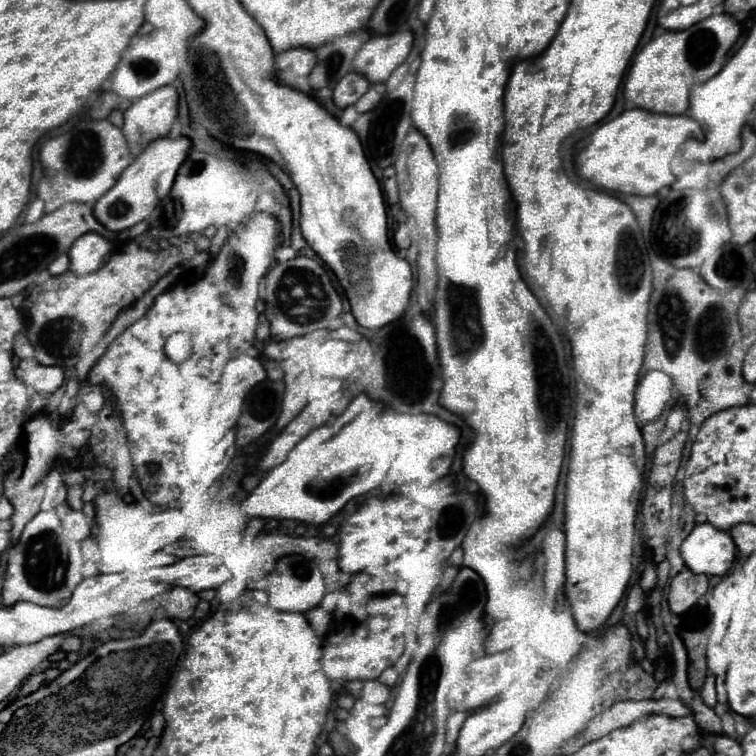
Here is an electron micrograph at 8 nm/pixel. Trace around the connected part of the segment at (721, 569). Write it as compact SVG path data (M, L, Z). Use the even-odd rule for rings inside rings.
M708 523L696 525L680 547L684 563L694 573L706 575L724 575L732 567L736 553L738 547L730 533L724 533Z

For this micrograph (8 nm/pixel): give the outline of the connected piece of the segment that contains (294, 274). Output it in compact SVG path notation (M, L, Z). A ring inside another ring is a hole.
M296 257L286 263L276 263L266 275L266 293L266 317L274 339L292 339L316 329L326 329L330 321L342 313L342 299L332 285L330 273L320 261L310 257ZM294 287L302 287L306 295L302 299L292 297L290 291Z

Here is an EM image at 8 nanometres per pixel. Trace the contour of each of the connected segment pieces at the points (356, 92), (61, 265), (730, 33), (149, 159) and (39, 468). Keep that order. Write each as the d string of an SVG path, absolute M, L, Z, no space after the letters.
M352 71L348 75L344 75L338 85L334 87L334 103L338 107L350 107L354 105L366 91L370 89L370 83L364 81L364 77L360 77L360 73Z
M62 253L60 257L56 257L56 261L52 261L52 265L48 267L48 271L50 271L52 275L60 275L60 273L68 271L68 267L70 267L70 259L68 259L66 253Z
M714 13L712 17L692 25L692 29L664 31L646 43L634 57L623 84L625 99L652 113L680 115L688 111L690 87L720 73L728 61L730 47L740 37L740 31L742 25L728 13Z
M184 135L178 137L158 137L148 143L148 147L134 159L134 163L124 169L116 185L98 199L94 205L94 217L106 225L110 231L128 229L152 215L156 205L170 193L180 165L186 161L192 141Z
M82 403L74 409L74 413L70 415L70 419L64 419L60 427L54 427L52 425L52 419L50 415L38 415L34 419L30 419L26 425L24 425L24 431L26 431L26 449L28 449L28 461L26 461L26 467L24 467L24 473L18 481L18 487L20 489L28 489L32 485L36 485L48 471L48 465L50 461L54 459L70 459L74 465L76 465L76 457L78 457L78 449L88 443L90 439L90 429L94 425L96 417L94 413L90 413Z

